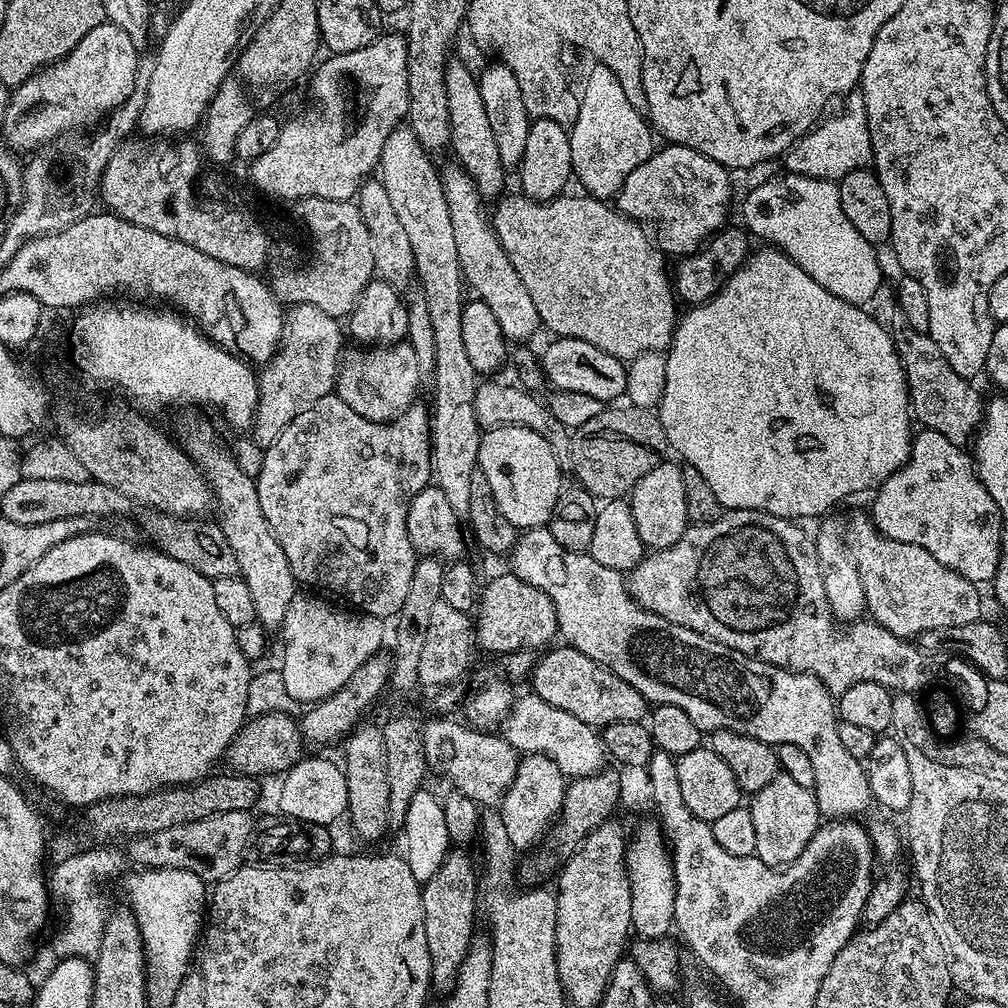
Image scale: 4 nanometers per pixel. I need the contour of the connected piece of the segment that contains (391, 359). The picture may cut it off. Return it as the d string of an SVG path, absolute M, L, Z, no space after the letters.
M406 342L396 344L382 344L379 346L352 346L343 353L340 369L336 371L336 386L334 395L342 398L354 414L362 414L362 418L370 418L374 422L384 424L387 420L399 416L416 399L416 391L422 388L418 378L418 361L414 354L414 346Z

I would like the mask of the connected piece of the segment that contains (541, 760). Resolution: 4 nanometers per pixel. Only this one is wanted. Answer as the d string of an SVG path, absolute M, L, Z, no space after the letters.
M541 753L521 755L514 782L510 782L504 799L498 805L502 823L506 826L506 835L517 850L531 849L545 839L546 833L560 815L565 787L566 777L549 757Z

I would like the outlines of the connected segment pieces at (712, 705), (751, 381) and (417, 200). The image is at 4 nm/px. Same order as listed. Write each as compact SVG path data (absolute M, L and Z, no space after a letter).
M546 526L543 528L523 529L516 537L516 544L512 547L510 559L512 559L511 575L522 578L522 582L530 582L530 586L538 586L538 590L542 590L546 594L546 598L550 598L550 602L554 602L556 627L559 635L561 637L564 635L563 643L567 647L577 648L582 654L594 658L594 662L598 662L603 668L608 668L614 674L618 674L618 678L622 678L622 682L630 682L630 686L634 686L634 690L638 690L638 694L645 696L653 705L673 704L674 706L679 706L694 721L694 726L700 728L701 733L711 734L718 730L730 730L731 732L745 732L750 738L758 738L758 742L766 742L773 746L778 744L799 746L809 756L810 762L814 766L814 791L821 817L860 818L863 817L862 814L868 807L873 807L874 801L871 787L868 785L868 774L865 765L858 758L854 758L854 754L849 754L846 751L846 746L838 739L838 726L836 725L838 708L834 703L833 693L829 692L826 685L817 676L813 676L810 672L791 672L789 668L779 668L773 664L767 664L765 660L758 660L755 656L742 654L730 646L718 643L717 640L708 640L702 634L698 634L686 626L678 626L658 614L646 611L628 593L628 582L625 573L618 570L610 570L610 566L602 566L602 562L594 562L594 558L588 555L587 552L567 552L565 548L558 546L558 542L554 542L554 534L550 534L550 530Z
M760 246L760 249L753 251L745 260L744 265L737 270L733 276L729 276L725 280L720 289L712 296L711 300L705 304L698 304L687 309L688 313L681 315L676 322L676 332L672 335L672 342L666 349L664 361L666 362L666 386L662 386L662 398L658 405L658 415L660 417L660 425L668 439L668 447L674 453L684 456L683 463L689 468L698 470L698 474L702 474L702 478L706 478L706 483L710 485L710 490L714 490L714 495L718 497L718 502L728 510L734 508L745 508L746 510L758 510L766 514L774 514L781 516L784 520L799 521L800 516L816 516L820 518L825 515L835 504L843 502L847 496L852 496L855 492L864 492L867 488L875 489L890 478L890 474L894 474L903 464L908 461L908 455L912 449L912 437L914 435L914 417L908 399L908 379L904 373L902 362L896 353L896 347L892 341L892 333L887 327L884 328L872 316L864 313L863 307L846 302L842 298L838 298L834 294L830 294L830 290L826 290L822 286L818 286L818 282L814 282L814 278L810 278L810 274L806 274L806 270L802 270L802 266L798 266L792 261L783 250L771 246Z
M397 126L386 138L380 154L378 178L382 186L386 186L386 195L394 206L394 214L402 222L406 235L410 237L410 250L414 250L416 263L415 279L418 287L424 291L426 310L430 310L430 323L434 326L434 370L432 371L432 404L430 403L430 419L432 421L432 475L435 487L446 494L446 502L456 515L467 517L470 510L470 477L478 471L478 450L482 429L476 420L474 398L478 387L478 374L474 366L470 366L470 358L466 358L466 346L462 342L462 310L465 300L460 298L460 290L464 288L458 262L458 246L454 246L454 229L450 222L450 210L446 206L446 196L442 190L440 173L437 165L432 165L430 154L418 142L414 130L407 126Z

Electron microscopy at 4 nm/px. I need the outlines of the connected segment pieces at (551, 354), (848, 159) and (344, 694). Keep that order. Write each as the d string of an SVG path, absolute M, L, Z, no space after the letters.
M562 336L552 338L544 348L544 353L539 353L538 363L542 369L542 376L558 392L577 392L590 394L590 398L598 398L601 402L616 402L626 393L626 374L628 373L625 361L618 359L614 354L606 354L606 350L598 350L598 346L590 346L590 342L582 342L582 338Z
M853 90L843 97L843 104L844 109L837 116L829 115L821 119L816 127L811 128L784 153L782 163L787 171L819 180L839 182L846 174L859 168L868 168L873 163L870 126L866 122L864 99L860 97L859 91Z
M380 650L354 671L354 674L347 679L346 686L342 686L325 700L315 701L309 707L312 709L304 717L299 717L298 723L303 739L309 745L332 744L336 739L338 739L337 741L343 739L361 721L360 715L383 694L384 688L386 692L391 678L392 657L387 651Z

